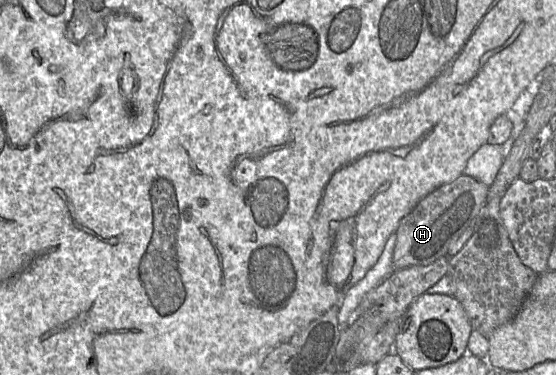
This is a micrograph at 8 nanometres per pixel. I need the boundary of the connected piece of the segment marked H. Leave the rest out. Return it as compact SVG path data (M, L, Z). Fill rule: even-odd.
M462 174L452 183L443 185L422 200L402 220L396 231L397 241L393 252L394 270L415 265L429 265L447 256L447 252L470 226L487 201L489 187Z

